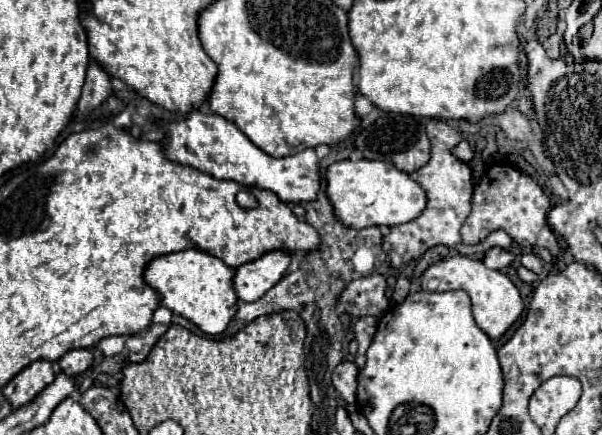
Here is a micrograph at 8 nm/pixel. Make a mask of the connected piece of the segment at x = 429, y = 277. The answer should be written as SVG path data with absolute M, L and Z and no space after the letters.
M454 255L430 265L422 275L422 291L444 293L450 289L462 289L472 299L472 315L478 327L490 335L490 339L500 339L506 329L522 315L524 303L516 285L500 271L488 269L480 259L470 259L464 255Z

